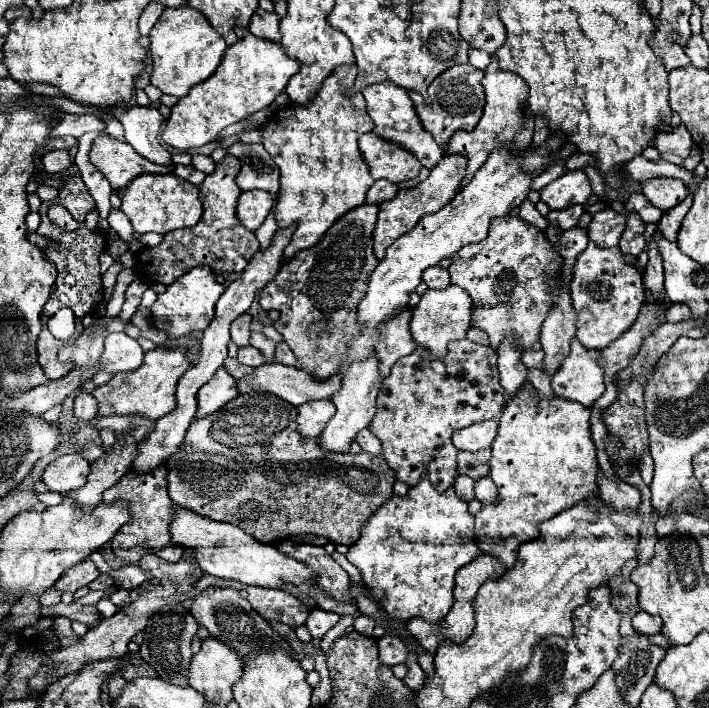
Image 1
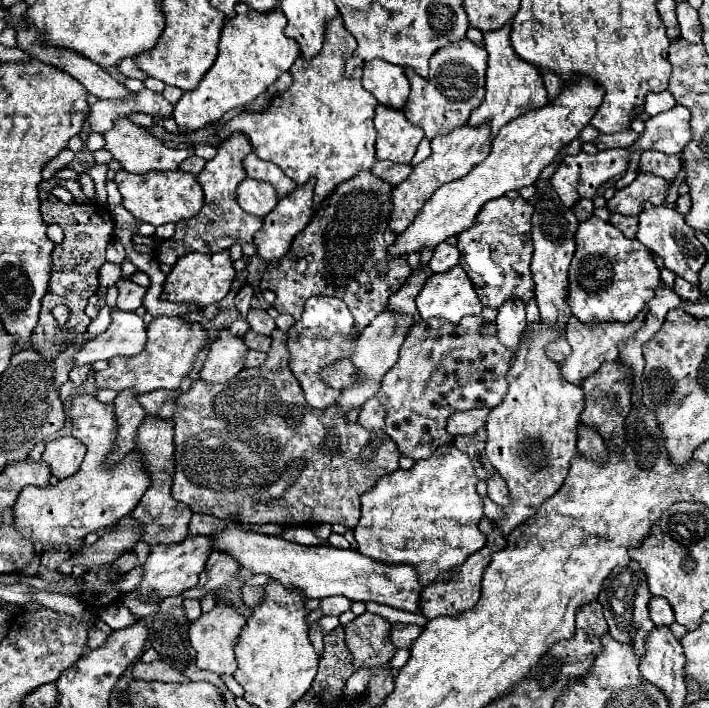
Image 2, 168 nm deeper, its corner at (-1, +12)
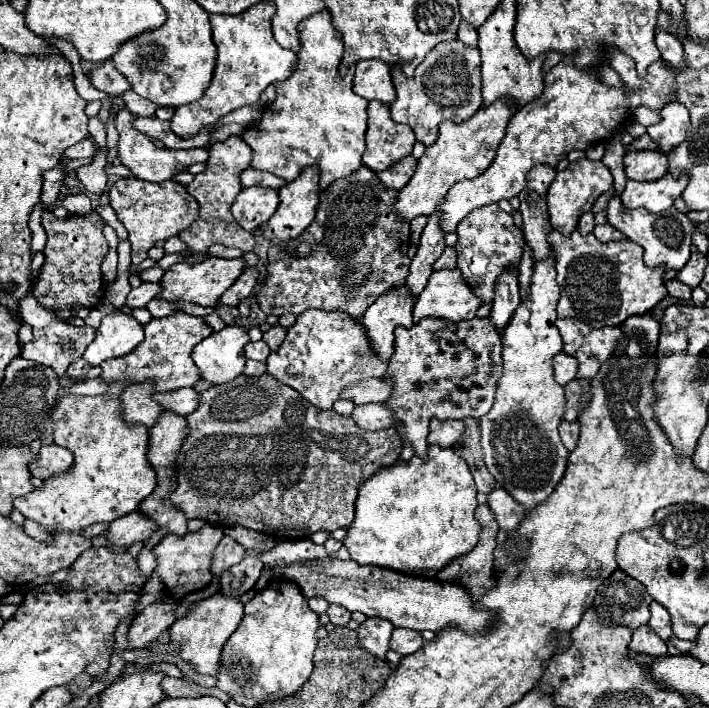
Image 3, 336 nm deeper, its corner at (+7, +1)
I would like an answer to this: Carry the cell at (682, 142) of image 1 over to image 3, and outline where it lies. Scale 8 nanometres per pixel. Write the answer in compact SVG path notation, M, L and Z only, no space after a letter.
M668 103L660 113L662 121L648 127L648 135L658 145L658 151L668 155L686 139L690 129L690 115L688 109L680 103Z

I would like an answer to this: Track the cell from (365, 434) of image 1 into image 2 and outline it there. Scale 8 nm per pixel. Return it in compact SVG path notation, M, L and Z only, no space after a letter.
M376 396L368 398L364 402L364 406L360 408L360 414L358 414L358 422L364 426L364 428L384 428L384 406L378 402Z

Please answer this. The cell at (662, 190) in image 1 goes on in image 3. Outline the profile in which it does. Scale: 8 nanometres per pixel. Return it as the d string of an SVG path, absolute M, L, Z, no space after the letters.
M630 151L624 155L624 171L634 181L656 181L668 173L668 157L660 151Z

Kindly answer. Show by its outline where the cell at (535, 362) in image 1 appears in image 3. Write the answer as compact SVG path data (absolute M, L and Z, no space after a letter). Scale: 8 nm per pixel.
M560 351L560 353L554 357L554 373L556 373L556 381L558 381L560 385L566 385L568 381L572 381L574 375L576 375L576 369L578 369L576 357L566 355L564 351Z

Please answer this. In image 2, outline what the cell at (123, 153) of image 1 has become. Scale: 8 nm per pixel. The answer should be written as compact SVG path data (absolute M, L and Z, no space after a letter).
M116 118L112 130L108 130L104 134L106 138L106 150L112 152L112 156L122 164L124 170L132 172L132 174L144 174L144 172L172 172L178 170L180 162L194 156L194 148L186 148L186 150L174 150L168 148L162 140L154 138L144 126L130 122L128 118Z

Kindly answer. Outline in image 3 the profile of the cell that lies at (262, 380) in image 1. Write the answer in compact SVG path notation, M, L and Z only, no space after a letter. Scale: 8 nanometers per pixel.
M364 379L352 387L346 387L340 393L340 399L348 399L354 405L364 405L364 403L376 403L376 401L386 401L390 397L392 385L382 381L382 379Z

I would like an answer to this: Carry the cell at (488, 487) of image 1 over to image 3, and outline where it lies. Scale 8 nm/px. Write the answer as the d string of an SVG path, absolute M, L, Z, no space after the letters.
M496 487L492 493L488 493L488 507L504 531L516 529L526 515L522 505L516 503L502 487Z

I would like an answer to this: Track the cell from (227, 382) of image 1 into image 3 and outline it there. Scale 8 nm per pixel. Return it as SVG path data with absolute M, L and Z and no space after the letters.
M224 327L202 339L192 351L202 379L212 385L236 379L244 371L244 343L248 341L244 327Z

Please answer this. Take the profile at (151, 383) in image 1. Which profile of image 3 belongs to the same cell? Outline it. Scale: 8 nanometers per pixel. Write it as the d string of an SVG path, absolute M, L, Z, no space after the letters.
M174 313L170 317L152 319L150 323L144 325L146 337L136 347L136 351L124 355L124 357L104 361L100 365L102 367L100 377L108 385L114 385L114 383L132 385L132 383L152 381L156 393L176 391L182 387L194 387L194 383L200 379L200 371L194 365L190 355L192 355L194 345L200 343L210 333L212 333L212 329L204 323L202 317L194 317L194 315L186 315L186 313Z

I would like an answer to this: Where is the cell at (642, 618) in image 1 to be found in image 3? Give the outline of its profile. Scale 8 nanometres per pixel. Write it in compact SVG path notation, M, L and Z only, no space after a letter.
M656 601L650 603L649 610L651 617L648 627L650 627L656 635L660 635L660 637L666 641L666 639L672 635L672 629L670 629L670 615L668 615L668 611L666 611L660 603L656 603Z

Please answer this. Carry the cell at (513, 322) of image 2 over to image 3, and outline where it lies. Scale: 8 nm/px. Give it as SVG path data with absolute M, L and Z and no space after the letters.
M504 273L496 283L496 293L492 301L490 319L496 327L496 331L504 331L508 327L516 307L520 305L520 293L518 293L518 275L516 273Z

